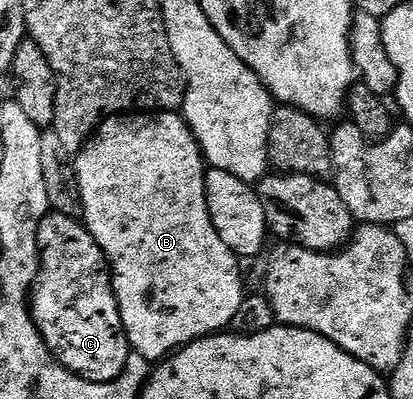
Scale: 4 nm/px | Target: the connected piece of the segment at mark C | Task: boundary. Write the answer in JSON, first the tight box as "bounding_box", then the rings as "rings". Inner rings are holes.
{"bounding_box":[32,213,132,383],"rings":[[[47,213],[40,221],[38,253],[40,266],[38,282],[32,292],[32,314],[35,325],[42,333],[42,340],[46,342],[46,348],[62,366],[80,377],[91,379],[93,383],[110,383],[120,377],[122,370],[128,365],[132,348],[122,327],[118,298],[114,292],[106,255],[86,228],[85,222],[73,215]]]}

